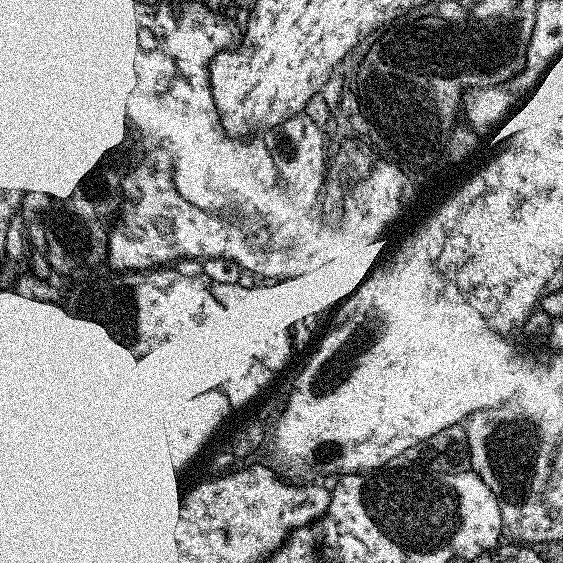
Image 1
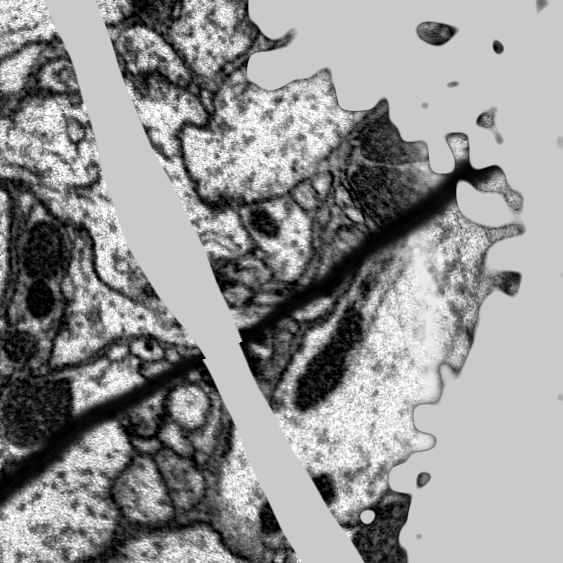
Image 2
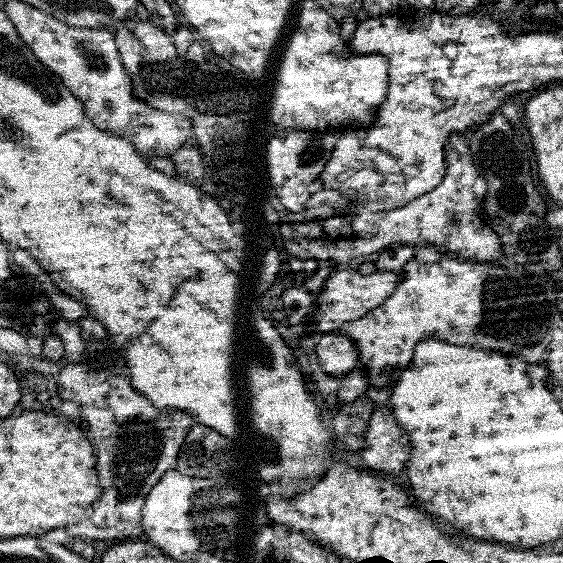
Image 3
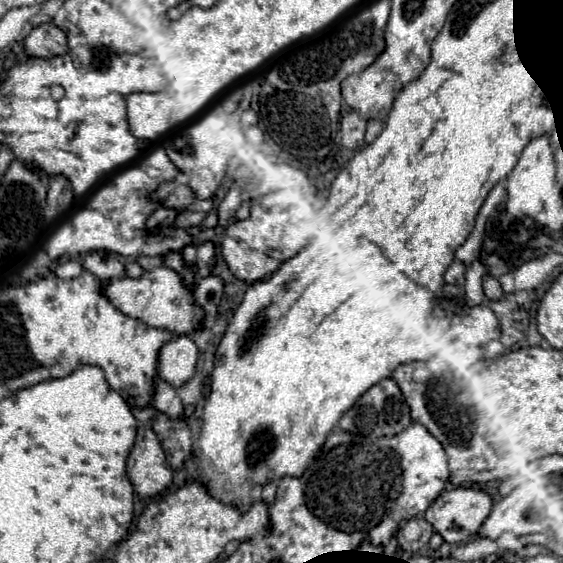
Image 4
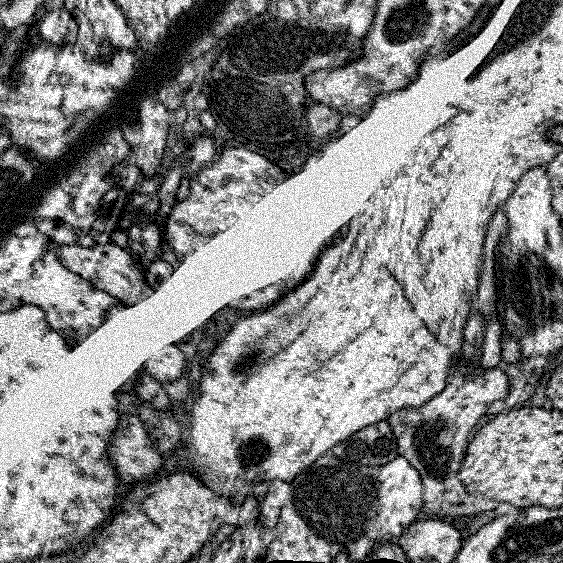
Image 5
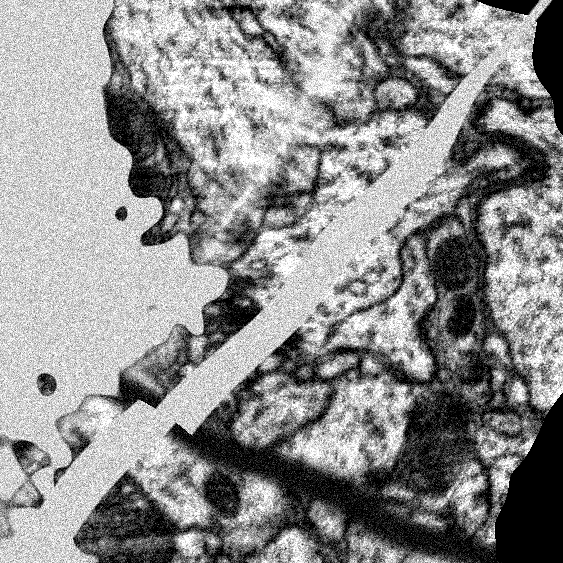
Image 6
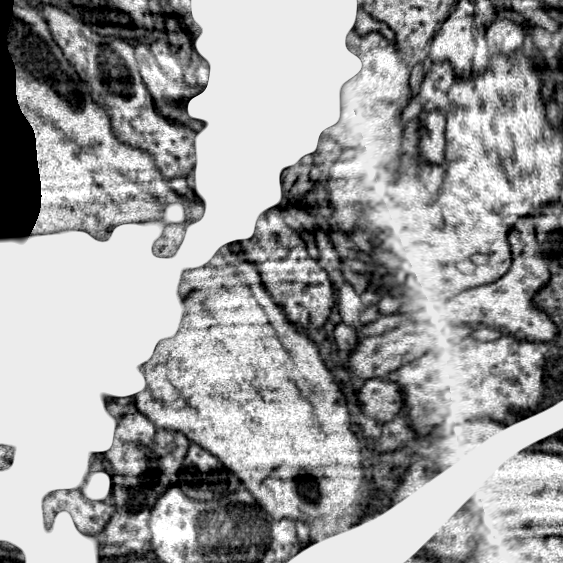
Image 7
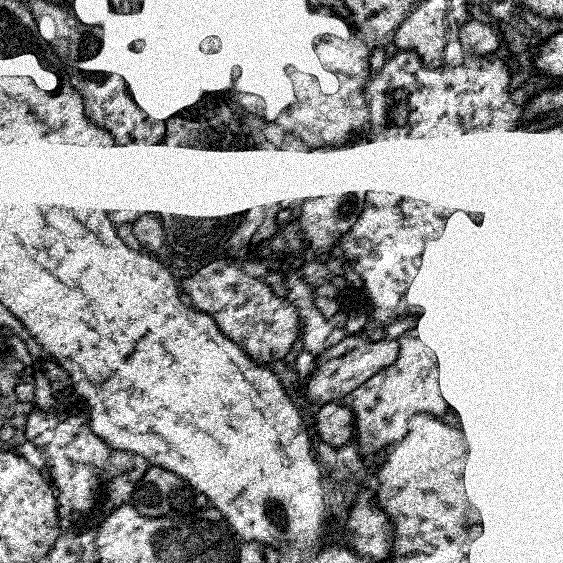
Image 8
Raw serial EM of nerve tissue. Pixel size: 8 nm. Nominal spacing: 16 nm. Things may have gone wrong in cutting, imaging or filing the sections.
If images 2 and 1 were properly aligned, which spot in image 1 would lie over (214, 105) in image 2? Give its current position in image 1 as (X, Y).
(249, 24)

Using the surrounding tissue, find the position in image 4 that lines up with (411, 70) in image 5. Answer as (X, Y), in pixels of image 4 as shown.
(423, 51)

